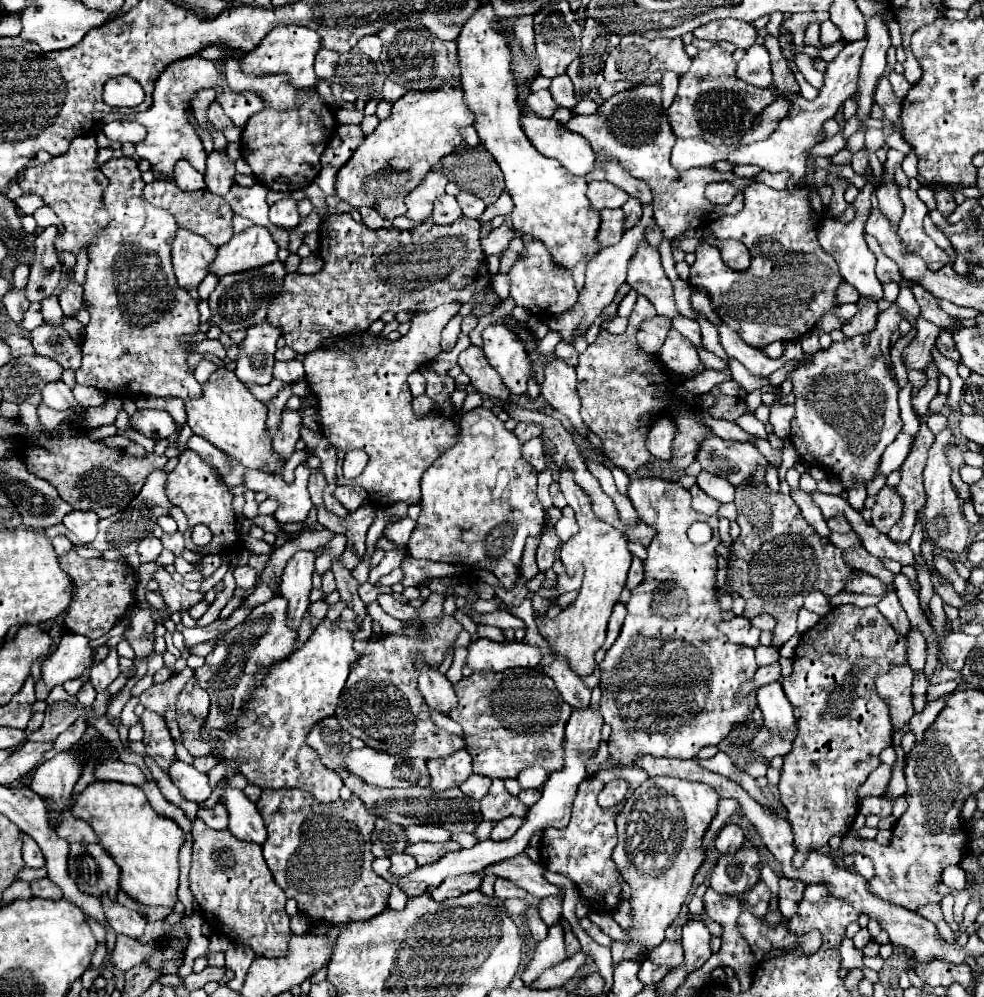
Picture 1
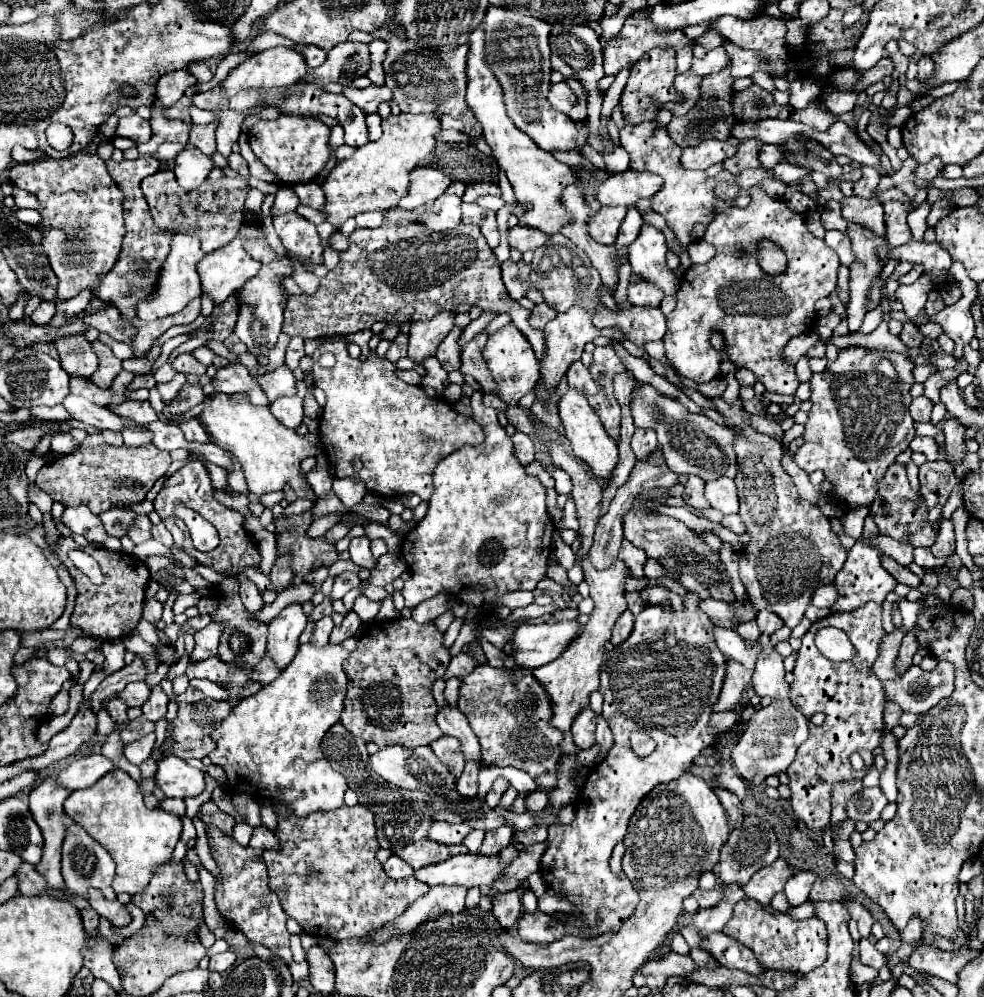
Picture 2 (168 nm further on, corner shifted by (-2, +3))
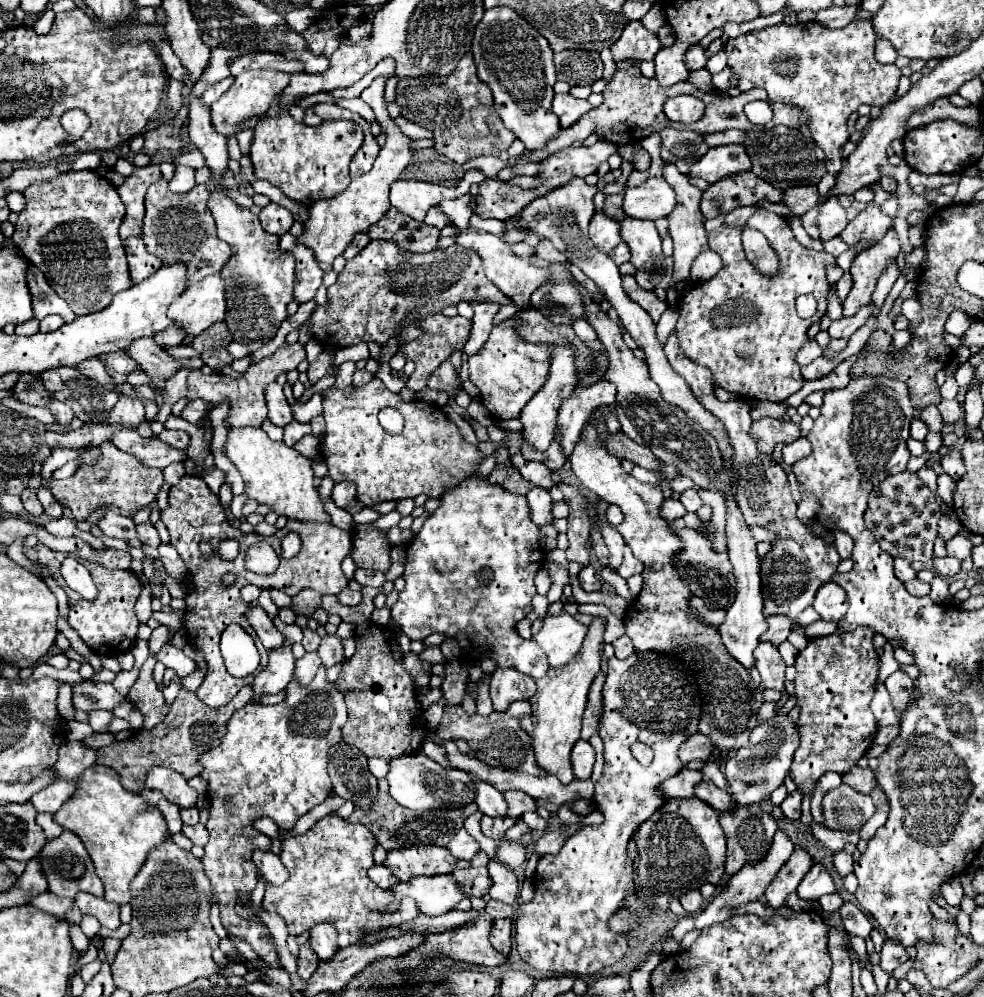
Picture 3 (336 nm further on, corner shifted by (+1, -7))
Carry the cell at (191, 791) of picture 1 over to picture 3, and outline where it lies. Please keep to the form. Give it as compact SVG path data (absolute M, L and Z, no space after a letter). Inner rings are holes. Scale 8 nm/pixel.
M164 766L150 768L144 784L150 790L160 790L166 800L170 800L172 804L178 804L180 808L196 806L198 792L188 784L188 780L182 774L170 768L164 768Z

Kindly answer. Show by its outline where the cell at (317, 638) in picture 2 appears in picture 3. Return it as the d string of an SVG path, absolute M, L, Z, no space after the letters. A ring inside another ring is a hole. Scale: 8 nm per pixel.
M306 652L300 660L296 660L296 678L298 680L312 680L312 676L316 674L316 668L320 666L320 658L318 658L318 652Z

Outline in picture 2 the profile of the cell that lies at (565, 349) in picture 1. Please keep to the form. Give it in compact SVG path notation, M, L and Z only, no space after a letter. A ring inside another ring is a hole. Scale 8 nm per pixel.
M575 362L569 368L569 372L567 372L567 384L569 384L569 388L575 388L575 390L579 390L585 396L591 396L591 394L599 392L599 384L591 378L589 370L581 362Z

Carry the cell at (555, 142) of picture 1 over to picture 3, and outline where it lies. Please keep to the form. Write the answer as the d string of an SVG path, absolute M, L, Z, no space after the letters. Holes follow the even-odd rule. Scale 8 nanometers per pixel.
M492 8L484 12L472 40L474 64L478 78L490 86L494 94L494 108L504 126L524 142L526 150L542 150L560 132L560 120L552 114L552 86L556 70L552 64L552 48L548 40L536 32L510 8Z

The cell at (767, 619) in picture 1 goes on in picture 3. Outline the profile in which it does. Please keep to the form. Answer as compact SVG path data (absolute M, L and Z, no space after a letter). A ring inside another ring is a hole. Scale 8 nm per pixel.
M768 616L766 622L768 622L768 630L766 630L766 634L762 634L762 638L760 638L762 642L780 646L792 632L792 620L788 620L786 616Z

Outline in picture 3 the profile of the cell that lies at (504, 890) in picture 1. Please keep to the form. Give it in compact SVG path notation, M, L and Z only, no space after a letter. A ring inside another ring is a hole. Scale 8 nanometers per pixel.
M496 918L492 922L490 942L496 950L508 954L512 946L512 918Z

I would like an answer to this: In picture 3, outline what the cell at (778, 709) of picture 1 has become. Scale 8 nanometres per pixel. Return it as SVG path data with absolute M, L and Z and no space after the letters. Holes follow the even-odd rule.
M760 642L758 648L754 650L754 658L756 658L756 670L762 676L762 686L766 690L784 692L786 664L784 664L782 656L778 654L778 648L768 642Z

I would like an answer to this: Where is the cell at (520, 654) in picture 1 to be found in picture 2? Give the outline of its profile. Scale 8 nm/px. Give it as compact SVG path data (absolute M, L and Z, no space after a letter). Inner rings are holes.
M577 620L571 622L555 622L555 624L521 624L515 630L515 640L513 640L513 658L519 666L527 668L539 668L543 664L553 662L563 654L563 650L571 644L571 638L577 638L583 632L583 624Z

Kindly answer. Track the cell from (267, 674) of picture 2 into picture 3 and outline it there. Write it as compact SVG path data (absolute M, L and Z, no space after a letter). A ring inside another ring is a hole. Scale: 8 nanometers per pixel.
M248 684L236 694L236 698L232 702L228 702L224 708L214 710L214 708L208 708L206 704L202 704L194 692L180 690L180 694L176 696L176 700L162 724L154 726L150 732L138 730L122 742L114 742L110 746L100 748L98 756L96 756L96 764L114 768L120 774L122 786L128 788L128 792L132 792L132 794L140 794L144 790L144 778L152 766L172 768L172 770L180 772L186 780L190 780L192 776L198 776L202 772L202 764L198 762L200 754L204 754L206 750L220 744L222 736L226 734L226 722L230 720L234 710L248 704L252 695L252 684Z

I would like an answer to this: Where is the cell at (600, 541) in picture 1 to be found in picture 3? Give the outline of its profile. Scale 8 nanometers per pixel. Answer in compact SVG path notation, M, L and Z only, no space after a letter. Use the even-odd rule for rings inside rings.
M596 616L574 660L564 668L550 668L544 678L536 680L536 694L530 698L532 718L524 718L520 722L522 728L534 738L532 746L540 768L554 774L562 784L570 784L574 778L570 764L570 750L576 744L576 740L580 740L580 724L588 702L588 690L594 678L600 674L600 648L604 644L604 632L606 622L602 616Z

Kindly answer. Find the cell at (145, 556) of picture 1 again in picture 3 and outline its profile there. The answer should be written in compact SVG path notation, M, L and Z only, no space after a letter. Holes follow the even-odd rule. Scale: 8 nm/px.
M108 510L98 526L104 532L104 536L108 536L108 538L120 538L120 540L138 538L134 520L130 516L120 514L118 510Z

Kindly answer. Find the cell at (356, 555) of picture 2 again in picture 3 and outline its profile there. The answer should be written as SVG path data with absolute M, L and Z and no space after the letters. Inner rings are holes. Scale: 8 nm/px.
M356 568L354 572L354 580L360 586L372 586L372 588L380 588L384 584L384 574L378 570L366 570L366 568Z

